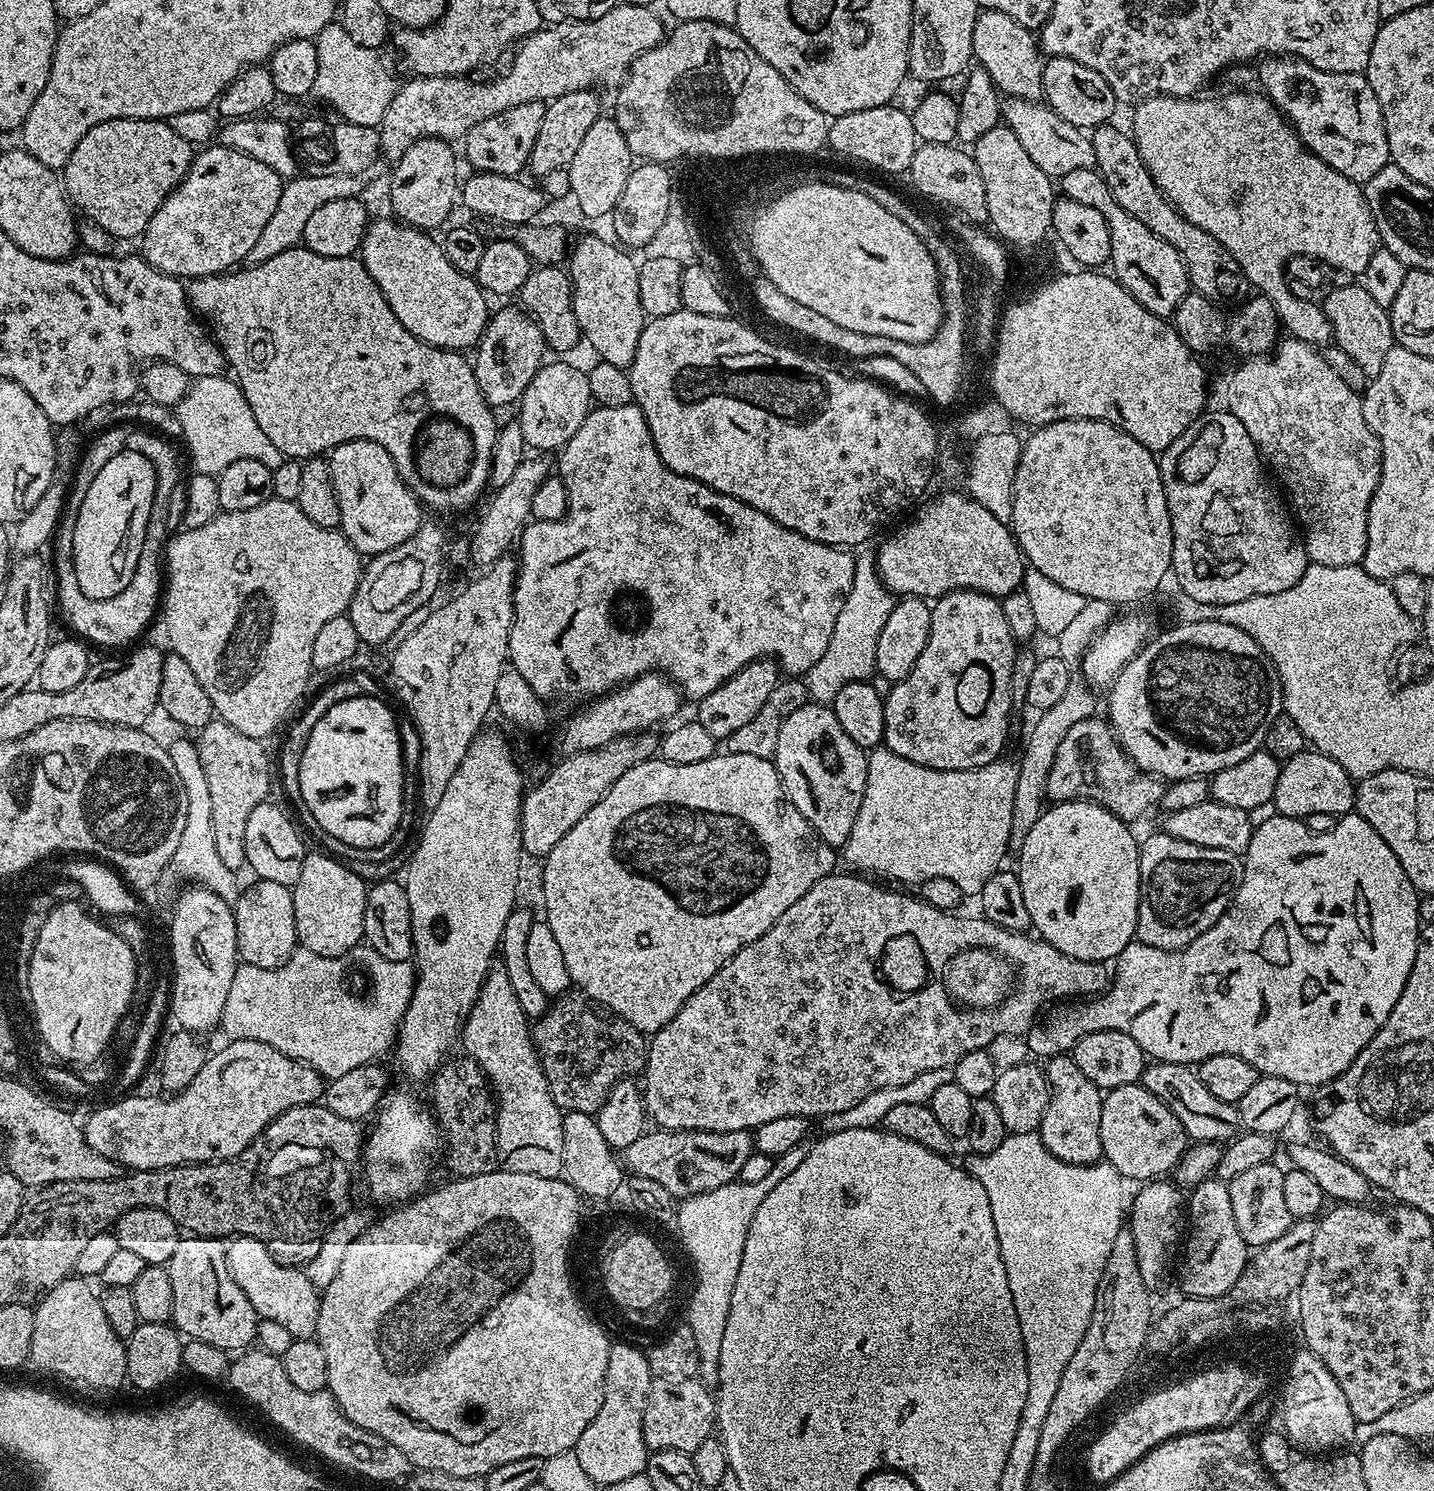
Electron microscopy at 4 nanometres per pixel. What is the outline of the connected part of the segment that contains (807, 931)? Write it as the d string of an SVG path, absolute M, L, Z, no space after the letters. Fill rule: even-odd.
M833 874L831 876L823 876L821 880L814 882L814 886L810 890L806 890L806 894L802 894L802 898L798 898L798 902L794 902L794 906L790 906L790 910L786 910L786 914L782 914L782 918L778 918L778 922L774 922L774 926L770 926L770 930L766 930L766 934L762 934L762 938L758 938L754 942L742 946L742 950L738 950L738 954L734 954L734 958L730 962L726 962L726 966L722 966L722 970L718 970L718 974L714 974L714 978L707 980L706 983L684 1003L682 1010L678 1010L678 1014L674 1014L674 1018L670 1018L670 1022L666 1022L666 1026L662 1026L662 1030L658 1030L651 1037L650 1043L647 1045L647 1064L642 1071L642 1078L644 1078L644 1080L642 1079L642 1095L644 1107L647 1109L647 1115L650 1117L653 1125L674 1132L689 1132L690 1130L706 1130L707 1132L742 1130L746 1132L755 1130L758 1126L762 1126L766 1122L774 1122L774 1118L790 1118L791 1116L807 1116L809 1118L828 1116L827 1118L838 1118L843 1112L850 1110L850 1106L858 1106L858 1102L862 1102L862 1098L867 1098L870 1094L874 1094L874 1090L901 1088L903 1084L910 1082L910 1078L918 1078L918 1074L926 1074L926 1070L952 1068L966 1054L979 1052L992 1046L988 1044L994 1043L999 1036L1023 1037L1028 1029L1037 1023L1038 1017L1040 1016L1038 1015L1040 1007L1042 1007L1044 1003L1048 1003L1050 1004L1049 1006L1052 1006L1057 1002L1067 1001L1069 998L1091 998L1097 994L1103 994L1108 991L1110 968L1105 961L1075 960L1066 954L1062 954L1053 944L1048 944L1046 941L1028 932L1011 932L1002 926L998 926L994 922L981 918L979 915L976 915L977 917L955 916L954 913L943 912L942 909L935 908L932 904L923 904L922 901L915 900L912 896L903 896L900 892L891 892L888 888L879 888L878 885L871 884L871 882L868 881L871 879L865 878L863 875L852 875L856 876L839 876L839 874ZM964 960L1016 960L1016 972L1004 972L1004 968L988 968L988 964L984 964L984 968L980 968L980 972L976 972L976 968L972 968L972 964L964 964Z

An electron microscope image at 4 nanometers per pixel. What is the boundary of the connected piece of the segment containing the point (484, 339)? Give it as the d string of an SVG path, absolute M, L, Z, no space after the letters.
M519 307L500 308L491 313L488 324L474 349L474 367L478 378L478 390L493 409L501 410L507 404L515 405L520 395L530 386L534 374L545 363L546 345L542 330L527 311Z

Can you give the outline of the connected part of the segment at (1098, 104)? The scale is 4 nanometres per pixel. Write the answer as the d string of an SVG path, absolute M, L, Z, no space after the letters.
M1050 56L1044 60L1044 73L1042 74L1042 100L1051 108L1062 122L1070 122L1070 126L1081 130L1091 130L1099 124L1109 123L1113 119L1118 101L1114 90L1110 90L1110 82L1098 74L1098 70L1090 70L1090 66L1082 66L1074 58L1065 56Z

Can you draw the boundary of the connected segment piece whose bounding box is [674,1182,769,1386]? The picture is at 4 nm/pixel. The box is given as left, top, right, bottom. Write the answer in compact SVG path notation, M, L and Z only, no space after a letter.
M733 1182L702 1196L679 1201L675 1227L680 1227L680 1240L696 1267L696 1289L688 1304L686 1322L694 1330L698 1345L699 1379L709 1386L718 1383L718 1362L722 1358L722 1337L726 1334L726 1318L730 1318L730 1298L734 1282L738 1282L738 1266L742 1266L742 1250L746 1250L746 1234L769 1185Z

